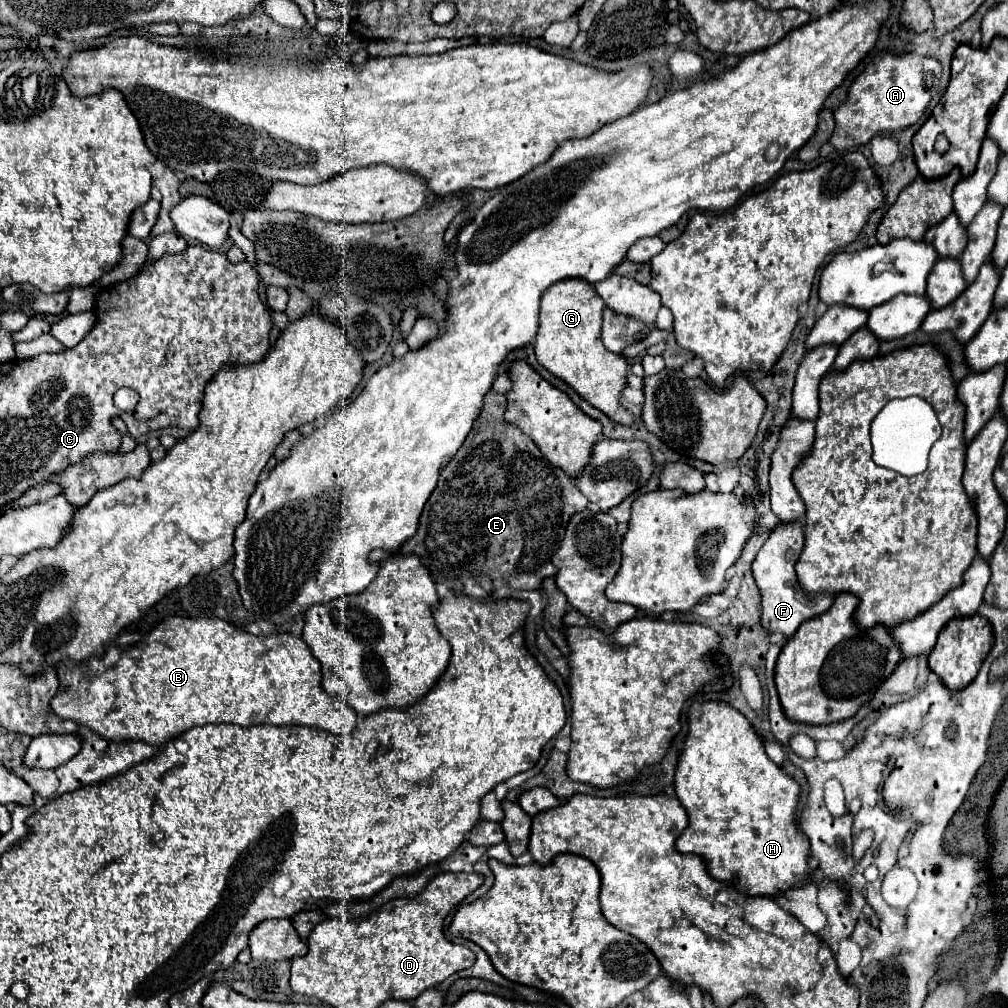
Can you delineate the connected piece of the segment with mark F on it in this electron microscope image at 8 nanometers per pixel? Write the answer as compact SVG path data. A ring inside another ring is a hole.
M793 522L787 526L779 524L771 532L769 540L763 544L757 558L751 564L751 572L761 596L761 626L767 634L781 632L785 638L791 638L805 620L813 620L815 616L821 616L833 604L835 596L831 594L807 596L807 594L801 594L801 590L797 588L799 582L795 574L795 564L799 562L803 546L805 546L805 536L799 522Z

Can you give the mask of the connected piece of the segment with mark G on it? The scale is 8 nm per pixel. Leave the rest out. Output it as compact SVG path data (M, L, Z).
M581 278L549 286L541 298L539 330L533 344L535 356L543 368L565 380L591 406L605 412L611 420L629 426L633 422L633 416L619 408L619 394L625 388L629 366L619 354L609 352L601 342L603 308L605 306L599 294L595 294L593 286L587 286L587 281Z

